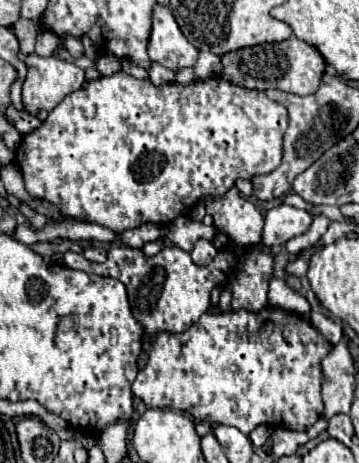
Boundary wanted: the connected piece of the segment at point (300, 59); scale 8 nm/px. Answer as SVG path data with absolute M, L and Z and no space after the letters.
M290 37L282 43L262 43L248 49L238 49L234 53L222 55L224 71L222 75L234 85L248 89L280 89L294 95L310 95L322 83L322 73L326 71L326 61L320 51L296 37Z

